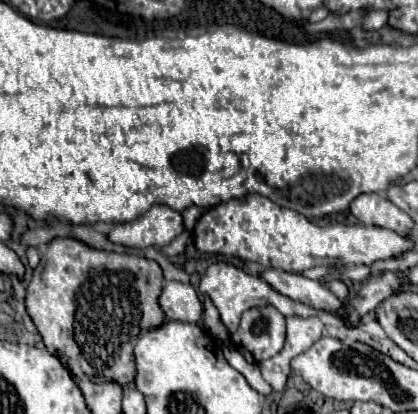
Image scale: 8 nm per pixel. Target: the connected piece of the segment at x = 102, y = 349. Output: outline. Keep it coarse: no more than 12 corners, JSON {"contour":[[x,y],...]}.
{"contour":[[54,238],[26,312],[74,376],[134,382],[154,260]]}

